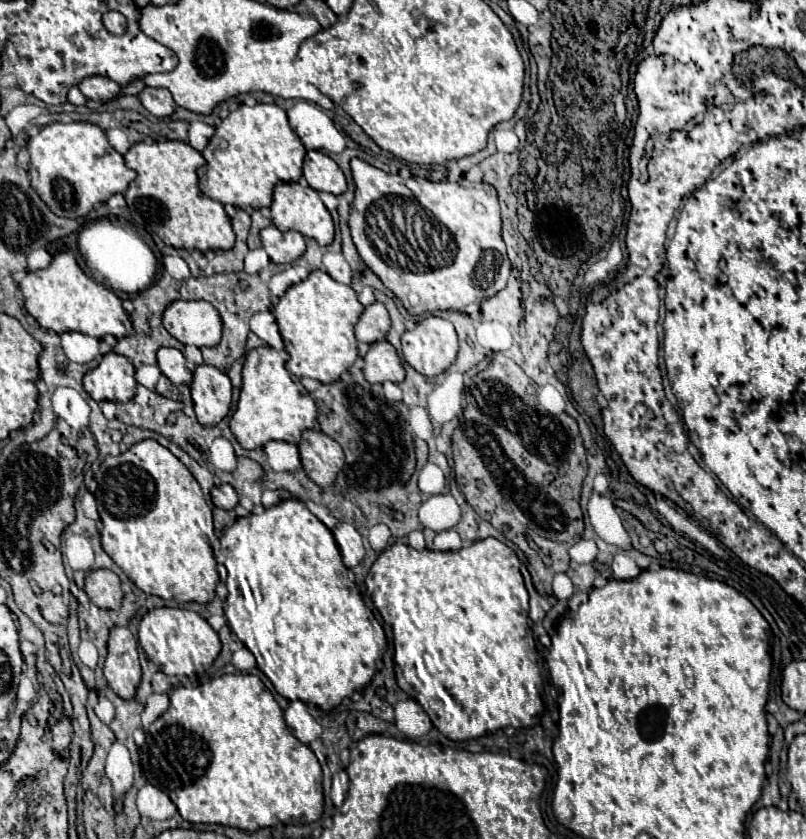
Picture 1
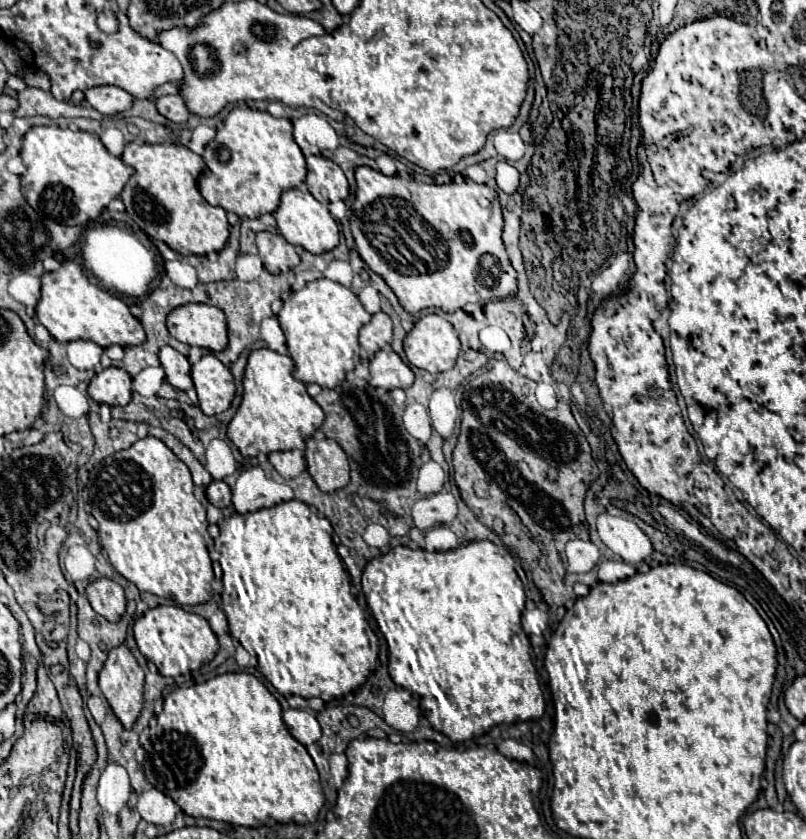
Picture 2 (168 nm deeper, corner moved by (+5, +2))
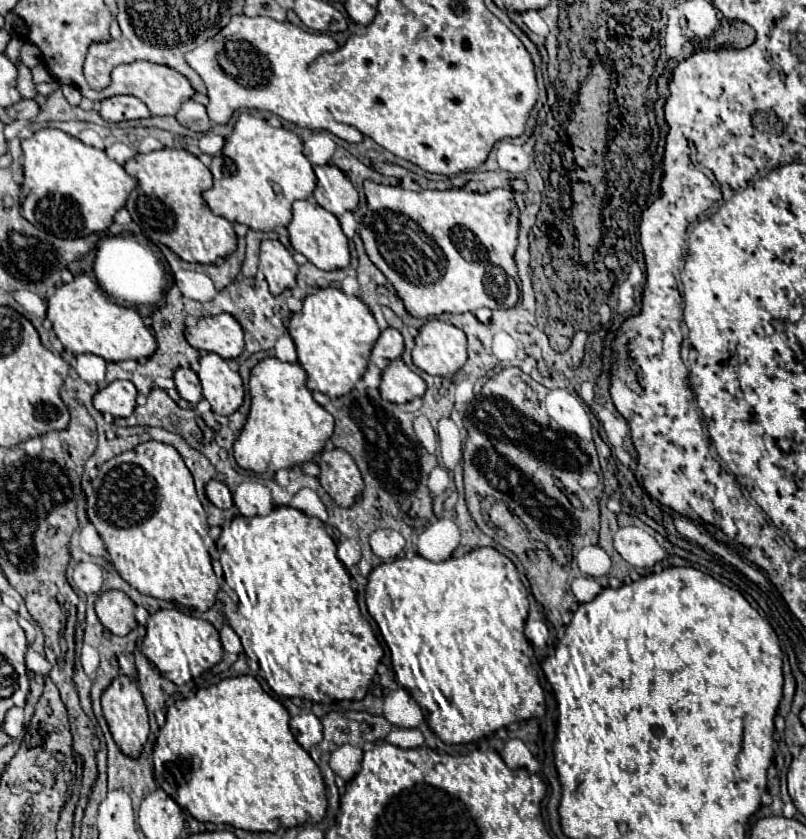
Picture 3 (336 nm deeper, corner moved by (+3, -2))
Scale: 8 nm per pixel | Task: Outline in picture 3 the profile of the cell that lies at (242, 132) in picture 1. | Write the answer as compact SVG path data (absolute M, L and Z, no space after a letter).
M245 112L240 113L222 153L212 159L210 171L214 175L214 187L204 191L204 201L212 213L254 231L286 227L292 219L292 203L310 197L316 189L316 175L302 153L300 137Z

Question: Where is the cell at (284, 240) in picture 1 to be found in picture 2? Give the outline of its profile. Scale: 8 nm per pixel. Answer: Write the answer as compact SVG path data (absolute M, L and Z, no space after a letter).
M266 231L258 233L256 245L258 245L260 259L264 261L264 267L270 273L286 273L288 269L300 263L296 247L278 233L266 233Z

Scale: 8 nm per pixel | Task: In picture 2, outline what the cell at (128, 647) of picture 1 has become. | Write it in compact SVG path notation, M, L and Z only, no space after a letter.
M124 643L108 651L108 659L98 673L98 683L114 715L124 727L132 727L144 703L144 671Z

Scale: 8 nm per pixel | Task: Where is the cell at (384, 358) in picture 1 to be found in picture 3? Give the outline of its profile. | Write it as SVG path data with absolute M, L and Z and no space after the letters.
M402 359L392 361L382 373L380 395L384 401L408 403L416 397L422 397L424 391L426 391L424 379L412 369L408 369Z

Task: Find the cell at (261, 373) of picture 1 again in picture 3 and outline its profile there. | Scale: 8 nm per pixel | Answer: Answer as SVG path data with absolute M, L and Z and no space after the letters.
M268 357L260 361L250 375L250 395L252 395L250 415L242 427L240 437L234 443L234 457L242 469L260 473L260 475L276 473L278 469L292 469L292 467L304 465L312 461L314 455L322 453L324 443L334 433L334 417L312 399L312 393L306 387L306 371L300 365L282 363L276 357Z

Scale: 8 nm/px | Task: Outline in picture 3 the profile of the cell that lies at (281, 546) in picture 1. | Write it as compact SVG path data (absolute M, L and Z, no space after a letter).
M276 507L266 517L238 515L222 527L216 547L225 582L232 589L230 603L224 605L224 617L240 637L244 651L252 651L258 657L260 675L272 691L282 697L300 697L312 703L364 699L384 651L370 623L366 621L364 625L356 595L350 587L350 575L336 557L336 543L324 523L294 507Z

